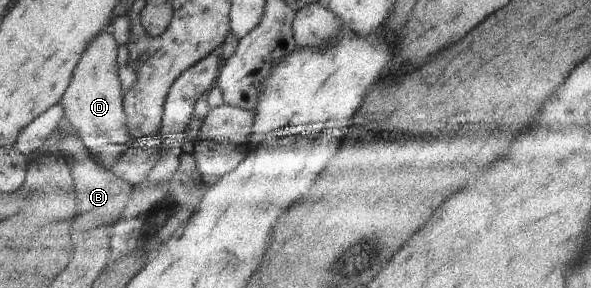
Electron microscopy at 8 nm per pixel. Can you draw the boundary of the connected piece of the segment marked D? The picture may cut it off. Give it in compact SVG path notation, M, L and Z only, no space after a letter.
M108 31L98 35L94 40L90 43L89 49L86 50L86 52L82 55L81 61L79 62L78 68L76 68L73 80L71 82L71 85L69 86L69 89L67 90L67 93L63 97L63 102L62 105L65 108L65 114L66 117L70 120L71 124L76 128L77 130L77 135L80 137L81 140L83 140L87 150L89 151L90 154L94 156L94 161L96 161L99 165L103 165L106 169L110 169L112 171L112 174L114 176L118 176L121 179L126 180L126 178L122 178L123 174L122 172L116 172L112 170L116 166L116 162L118 162L118 158L120 156L123 156L125 148L124 146L120 143L121 141L121 136L125 133L128 132L128 118L127 114L125 111L125 102L124 102L124 94L125 94L125 89L122 84L120 74L119 74L119 66L118 66L118 42L114 40L114 35L112 33L109 33Z

